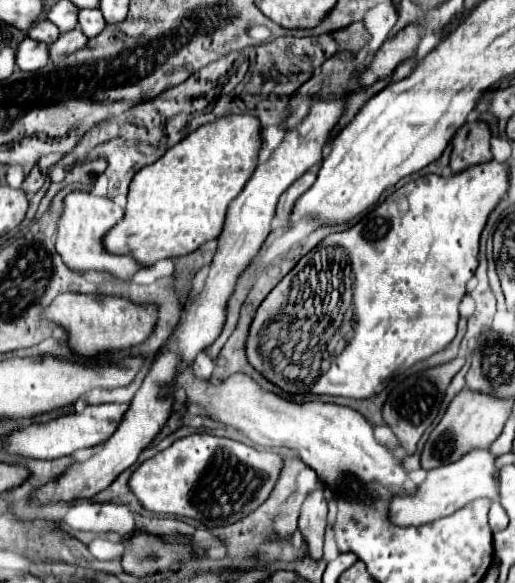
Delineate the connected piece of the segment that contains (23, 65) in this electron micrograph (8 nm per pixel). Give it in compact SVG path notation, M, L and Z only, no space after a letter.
M24 38L16 48L16 66L20 70L38 70L48 62L48 46Z

